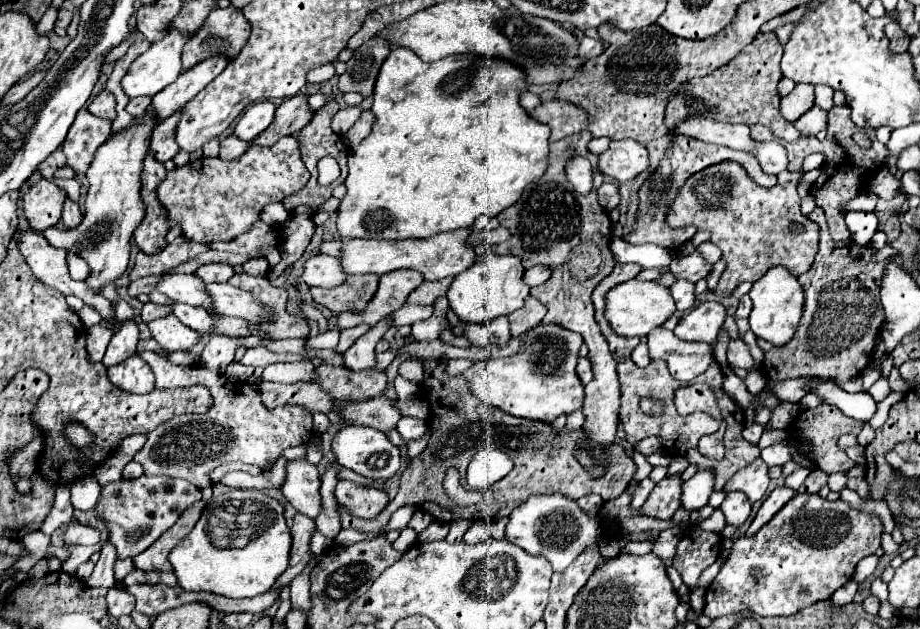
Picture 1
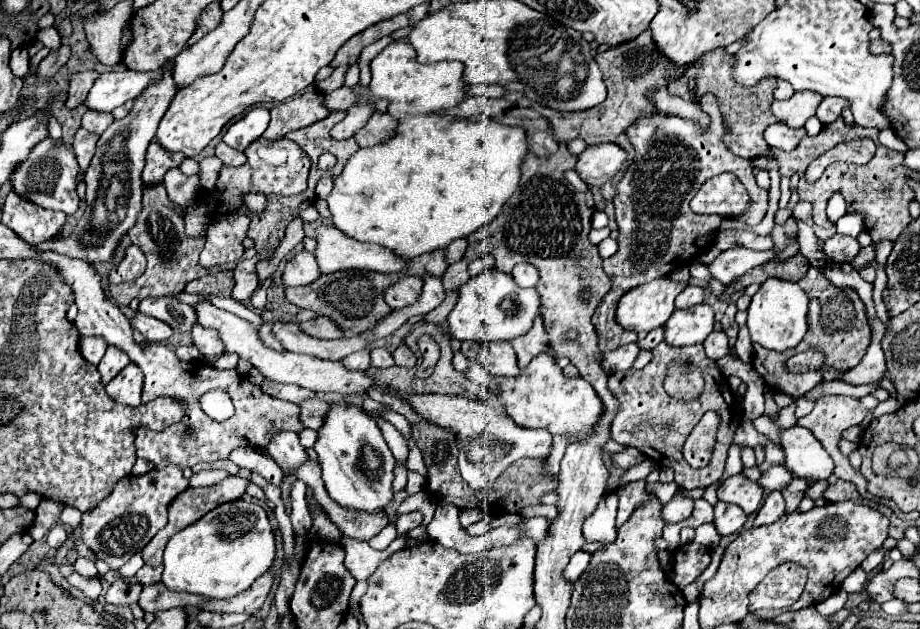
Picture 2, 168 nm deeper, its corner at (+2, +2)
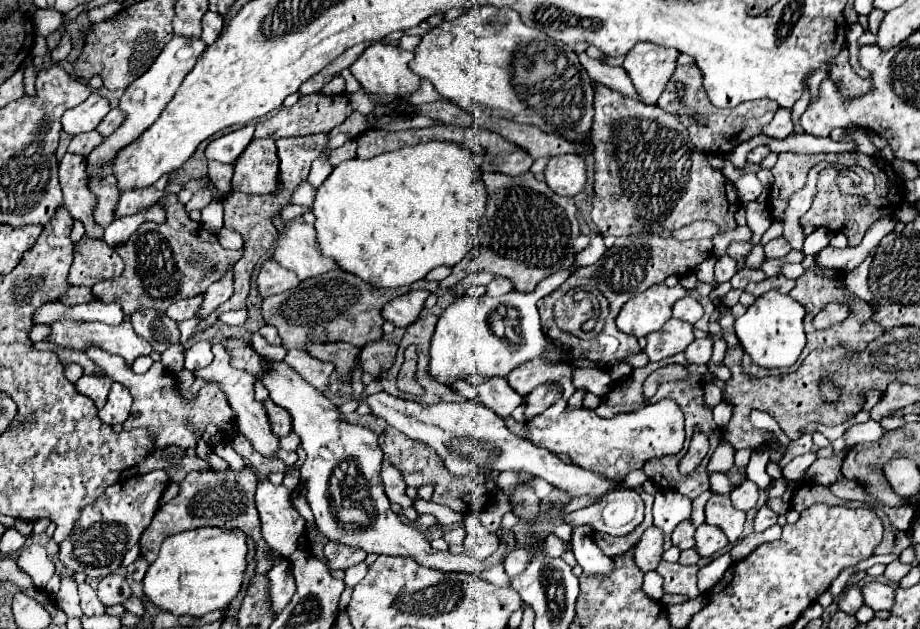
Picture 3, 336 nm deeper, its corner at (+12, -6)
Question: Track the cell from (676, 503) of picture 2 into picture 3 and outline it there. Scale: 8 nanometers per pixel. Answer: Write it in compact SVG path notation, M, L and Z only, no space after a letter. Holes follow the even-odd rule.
M651 526L643 532L641 540L635 546L635 560L643 572L655 570L663 554L663 530Z

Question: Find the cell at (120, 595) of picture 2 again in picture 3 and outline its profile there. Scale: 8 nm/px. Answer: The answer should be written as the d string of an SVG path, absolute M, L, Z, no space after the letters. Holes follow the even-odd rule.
M109 574L99 582L97 594L105 606L115 606L115 604L123 604L125 600L129 600L131 588L129 588L129 582L125 576Z

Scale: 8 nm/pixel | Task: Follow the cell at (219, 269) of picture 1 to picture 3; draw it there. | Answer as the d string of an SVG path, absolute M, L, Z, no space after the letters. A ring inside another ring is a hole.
M203 294L201 296L193 296L189 300L177 300L175 304L171 304L171 308L167 310L167 314L175 322L183 322L187 318L193 318L199 312L201 304L203 304Z

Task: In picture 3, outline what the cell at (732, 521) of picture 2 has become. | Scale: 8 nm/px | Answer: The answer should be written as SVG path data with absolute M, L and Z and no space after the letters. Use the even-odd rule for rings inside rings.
M703 522L695 532L695 548L701 554L701 558L707 558L707 556L719 552L727 544L729 544L729 540L725 540L725 532L721 532L719 528L713 528L713 524Z

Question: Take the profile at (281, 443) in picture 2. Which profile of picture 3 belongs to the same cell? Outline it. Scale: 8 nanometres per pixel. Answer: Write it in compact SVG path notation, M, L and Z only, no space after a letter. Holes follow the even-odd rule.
M217 342L213 344L213 354L215 354L215 360L213 360L207 368L195 372L195 376L203 376L203 378L207 378L209 382L219 382L219 386L223 388L223 392L225 392L227 398L229 398L229 404L233 406L233 410L235 410L235 414L237 414L237 428L239 428L239 434L243 434L243 436L251 442L251 446L253 446L255 452L263 454L265 458L277 458L277 452L279 452L279 438L273 436L273 432L271 432L271 428L269 428L269 416L265 416L265 406L253 398L253 384L255 384L255 378L253 378L249 372L245 372L245 370L233 368L233 366L229 364L229 354L225 352L225 348L223 348L221 344L217 344Z

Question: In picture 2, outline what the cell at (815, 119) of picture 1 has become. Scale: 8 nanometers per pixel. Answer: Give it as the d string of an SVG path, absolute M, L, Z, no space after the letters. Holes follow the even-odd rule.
M781 122L769 126L767 132L765 132L765 140L767 140L767 144L769 144L771 148L785 150L785 152L793 150L793 148L799 144L801 138L805 138L805 128L797 128L797 130L793 130L793 128L789 128L789 126L781 124Z

